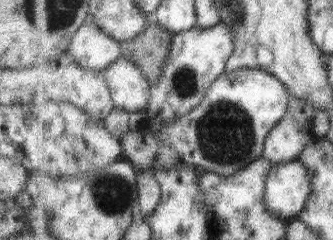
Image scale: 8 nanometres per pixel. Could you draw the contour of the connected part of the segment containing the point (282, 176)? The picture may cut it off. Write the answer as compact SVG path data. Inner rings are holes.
M302 159L287 163L277 163L270 175L267 186L267 203L269 209L280 213L282 218L300 216L309 205L310 197L315 194L315 182L311 170Z

